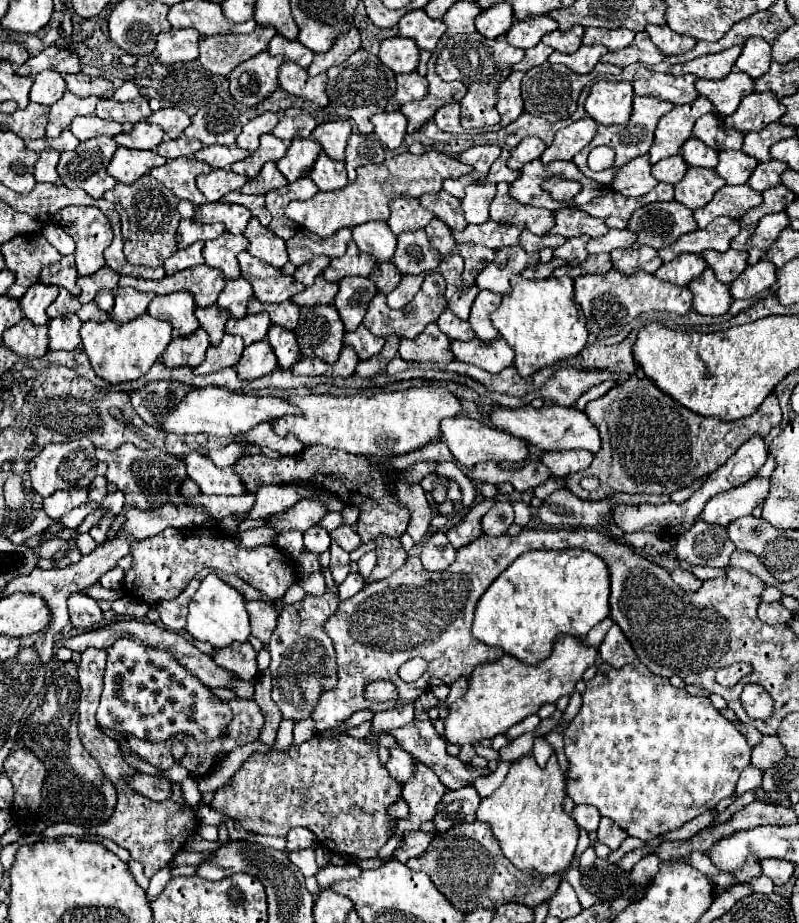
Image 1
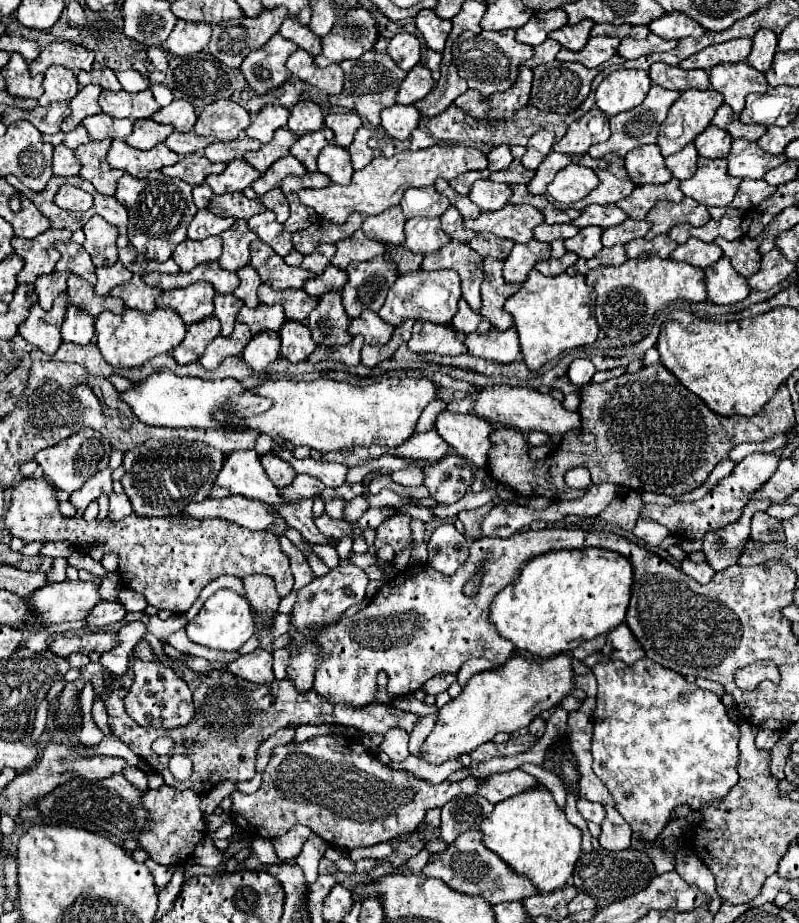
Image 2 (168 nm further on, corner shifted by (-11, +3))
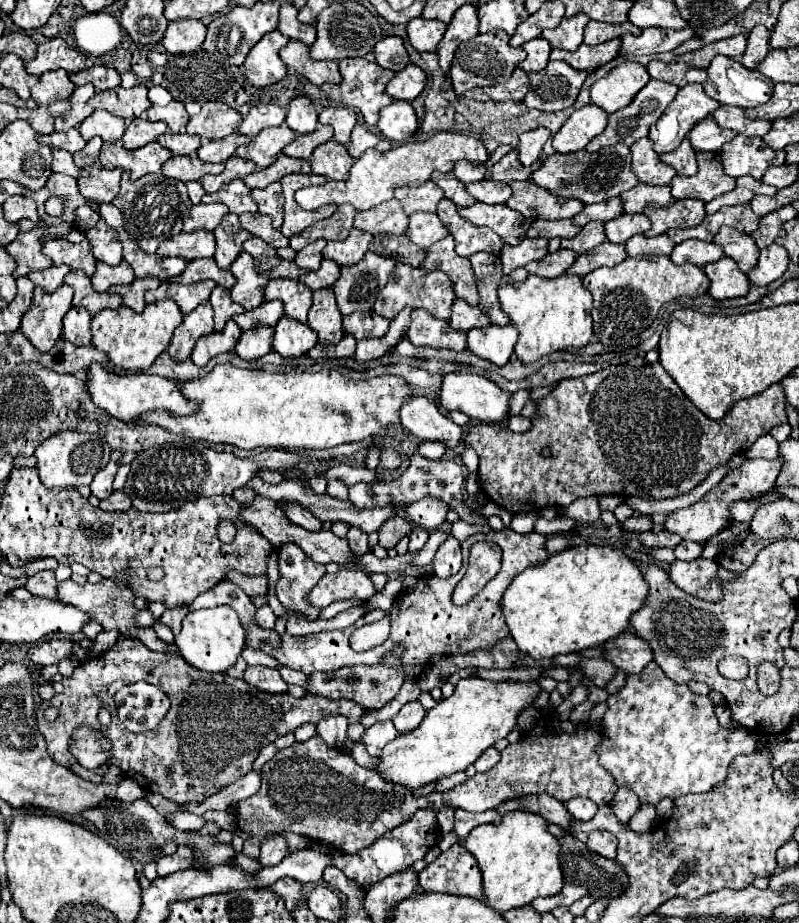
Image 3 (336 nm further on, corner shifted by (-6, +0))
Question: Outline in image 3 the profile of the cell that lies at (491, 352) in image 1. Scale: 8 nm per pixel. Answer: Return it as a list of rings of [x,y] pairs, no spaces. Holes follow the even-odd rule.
[[[489,325],[487,329],[471,329],[467,333],[467,347],[477,357],[487,359],[495,365],[505,365],[513,355],[513,347],[517,343],[519,331],[515,325]]]

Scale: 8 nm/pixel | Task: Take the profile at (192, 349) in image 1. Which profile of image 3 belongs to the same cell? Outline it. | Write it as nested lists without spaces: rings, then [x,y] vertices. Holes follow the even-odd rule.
[[[205,301],[197,309],[193,309],[191,313],[183,315],[183,323],[177,327],[173,339],[167,347],[167,353],[175,361],[189,359],[197,339],[211,333],[211,331],[213,331],[213,309],[211,309],[209,301]]]

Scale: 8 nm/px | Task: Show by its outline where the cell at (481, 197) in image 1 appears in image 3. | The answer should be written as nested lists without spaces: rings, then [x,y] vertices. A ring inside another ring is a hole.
[[[477,181],[477,183],[469,183],[467,191],[481,203],[505,203],[511,197],[511,187],[499,181]]]

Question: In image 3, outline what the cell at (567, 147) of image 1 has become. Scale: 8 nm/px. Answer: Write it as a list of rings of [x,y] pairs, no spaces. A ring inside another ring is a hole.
[[[589,103],[571,113],[571,117],[553,137],[553,147],[559,153],[581,151],[593,137],[603,133],[605,127],[607,127],[607,113],[601,107]]]

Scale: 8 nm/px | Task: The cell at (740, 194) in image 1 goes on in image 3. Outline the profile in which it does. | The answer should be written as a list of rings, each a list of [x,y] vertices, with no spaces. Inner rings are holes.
[[[745,175],[745,177],[737,179],[737,185],[735,185],[733,191],[729,191],[727,195],[719,195],[713,201],[709,201],[707,203],[707,213],[715,213],[715,211],[719,211],[725,205],[743,205],[743,203],[749,203],[755,195],[771,195],[773,197],[775,193],[777,193],[775,187],[765,185],[765,183],[761,183],[761,181],[751,179],[749,175]]]

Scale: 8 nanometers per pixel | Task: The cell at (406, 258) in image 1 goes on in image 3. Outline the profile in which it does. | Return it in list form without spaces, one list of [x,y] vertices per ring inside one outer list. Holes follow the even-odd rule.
[[[417,211],[415,215],[409,215],[409,239],[419,245],[421,249],[429,249],[435,241],[447,237],[447,227],[439,221],[437,213],[425,213]]]

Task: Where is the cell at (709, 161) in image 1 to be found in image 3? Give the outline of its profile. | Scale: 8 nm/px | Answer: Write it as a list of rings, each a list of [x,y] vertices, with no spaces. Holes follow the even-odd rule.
[[[709,115],[703,121],[699,121],[693,131],[689,133],[689,141],[693,145],[695,151],[719,151],[727,141],[731,141],[737,133],[735,131],[727,131],[727,129],[719,129],[715,119]]]

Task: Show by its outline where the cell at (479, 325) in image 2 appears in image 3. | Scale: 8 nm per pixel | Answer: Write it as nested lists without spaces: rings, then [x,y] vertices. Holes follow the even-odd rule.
[[[455,299],[451,307],[451,319],[449,325],[455,331],[469,331],[471,327],[487,327],[491,319],[475,305],[467,305],[463,299]]]

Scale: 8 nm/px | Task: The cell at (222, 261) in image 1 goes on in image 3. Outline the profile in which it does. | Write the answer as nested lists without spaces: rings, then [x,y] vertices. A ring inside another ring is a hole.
[[[227,213],[223,217],[223,223],[219,223],[213,233],[217,239],[217,251],[213,259],[221,269],[229,269],[229,265],[237,259],[239,251],[243,249],[243,243],[251,239],[251,233],[239,227],[239,219],[235,213]]]

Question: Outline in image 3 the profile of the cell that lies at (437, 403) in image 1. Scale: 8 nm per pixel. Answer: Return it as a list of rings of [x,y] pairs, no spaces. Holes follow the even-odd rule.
[[[219,363],[215,365],[215,369],[199,379],[185,379],[185,381],[177,381],[179,391],[183,391],[183,397],[197,403],[197,411],[193,415],[171,415],[167,411],[149,411],[147,415],[141,415],[135,423],[131,425],[155,425],[161,427],[169,433],[181,435],[181,437],[191,437],[195,441],[211,441],[211,443],[231,443],[239,449],[255,449],[255,447],[277,447],[277,449],[329,449],[341,443],[351,443],[351,441],[359,441],[371,435],[387,435],[387,431],[391,427],[401,427],[399,423],[399,409],[401,405],[411,397],[411,387],[395,375],[379,375],[373,379],[365,379],[365,381],[351,381],[349,377],[341,375],[339,371],[319,371],[319,373],[267,373],[267,371],[259,371],[259,369],[239,369],[231,363]]]

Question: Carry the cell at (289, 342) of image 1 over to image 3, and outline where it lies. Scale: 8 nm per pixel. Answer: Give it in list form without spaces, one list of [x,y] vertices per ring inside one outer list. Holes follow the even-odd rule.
[[[283,315],[283,319],[279,319],[279,323],[275,325],[273,349],[283,357],[305,355],[315,345],[317,345],[317,333],[305,323],[299,323]]]

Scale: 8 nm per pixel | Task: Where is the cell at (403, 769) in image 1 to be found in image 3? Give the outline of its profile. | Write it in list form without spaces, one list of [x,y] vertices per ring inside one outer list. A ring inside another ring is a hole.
[[[383,721],[383,723],[375,723],[373,727],[365,729],[365,733],[363,733],[363,737],[361,737],[361,743],[365,745],[365,749],[367,749],[369,755],[377,757],[377,755],[381,755],[381,749],[383,749],[389,741],[395,739],[395,735],[397,735],[397,733],[395,733],[393,723],[391,723],[391,721]]]

